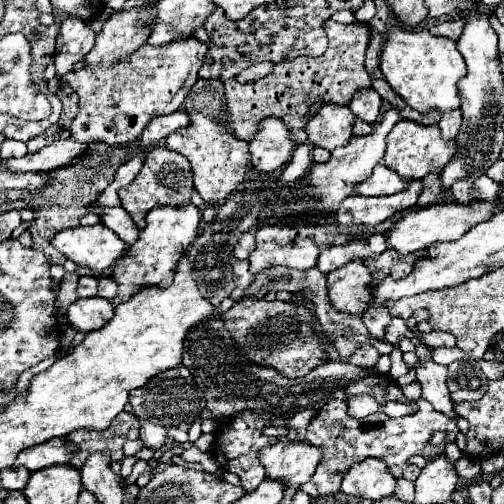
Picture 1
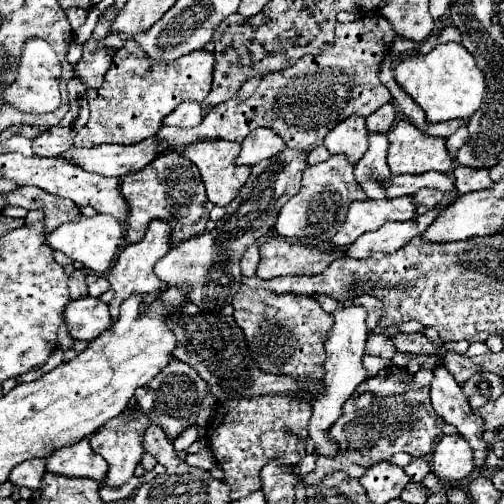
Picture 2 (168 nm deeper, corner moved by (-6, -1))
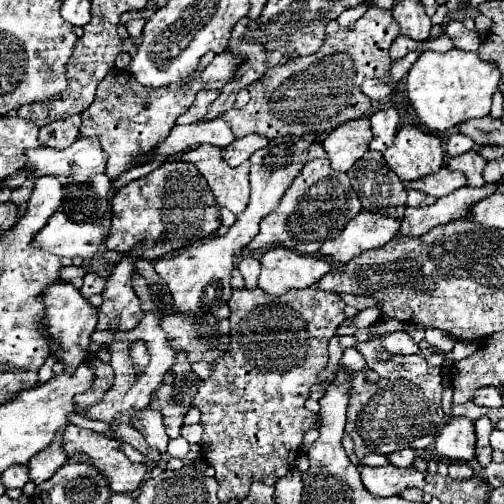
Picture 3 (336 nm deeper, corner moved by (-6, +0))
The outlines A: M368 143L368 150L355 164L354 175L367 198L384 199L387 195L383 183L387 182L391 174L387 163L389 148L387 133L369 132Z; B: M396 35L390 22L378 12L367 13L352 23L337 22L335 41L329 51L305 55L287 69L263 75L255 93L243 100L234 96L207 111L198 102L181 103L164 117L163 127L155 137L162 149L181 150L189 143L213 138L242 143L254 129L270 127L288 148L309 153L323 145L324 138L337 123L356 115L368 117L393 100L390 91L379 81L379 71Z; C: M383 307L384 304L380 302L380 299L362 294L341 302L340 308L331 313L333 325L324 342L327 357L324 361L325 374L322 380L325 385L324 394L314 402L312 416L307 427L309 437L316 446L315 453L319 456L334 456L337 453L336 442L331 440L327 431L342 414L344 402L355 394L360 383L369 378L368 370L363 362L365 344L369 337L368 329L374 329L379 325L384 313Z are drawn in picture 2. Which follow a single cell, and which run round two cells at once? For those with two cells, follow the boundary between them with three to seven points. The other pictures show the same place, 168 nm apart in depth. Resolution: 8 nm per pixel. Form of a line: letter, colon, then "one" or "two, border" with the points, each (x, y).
A: one
B: two, border (206, 111), (201, 121), (194, 126), (163, 126)
C: two, border (355, 297), (354, 300), (367, 311), (365, 324), (368, 328)

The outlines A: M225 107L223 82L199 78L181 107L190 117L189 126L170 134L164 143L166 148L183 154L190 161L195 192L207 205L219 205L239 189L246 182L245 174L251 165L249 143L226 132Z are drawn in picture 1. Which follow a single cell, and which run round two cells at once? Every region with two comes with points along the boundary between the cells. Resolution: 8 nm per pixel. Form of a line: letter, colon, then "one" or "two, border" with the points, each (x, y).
A: one

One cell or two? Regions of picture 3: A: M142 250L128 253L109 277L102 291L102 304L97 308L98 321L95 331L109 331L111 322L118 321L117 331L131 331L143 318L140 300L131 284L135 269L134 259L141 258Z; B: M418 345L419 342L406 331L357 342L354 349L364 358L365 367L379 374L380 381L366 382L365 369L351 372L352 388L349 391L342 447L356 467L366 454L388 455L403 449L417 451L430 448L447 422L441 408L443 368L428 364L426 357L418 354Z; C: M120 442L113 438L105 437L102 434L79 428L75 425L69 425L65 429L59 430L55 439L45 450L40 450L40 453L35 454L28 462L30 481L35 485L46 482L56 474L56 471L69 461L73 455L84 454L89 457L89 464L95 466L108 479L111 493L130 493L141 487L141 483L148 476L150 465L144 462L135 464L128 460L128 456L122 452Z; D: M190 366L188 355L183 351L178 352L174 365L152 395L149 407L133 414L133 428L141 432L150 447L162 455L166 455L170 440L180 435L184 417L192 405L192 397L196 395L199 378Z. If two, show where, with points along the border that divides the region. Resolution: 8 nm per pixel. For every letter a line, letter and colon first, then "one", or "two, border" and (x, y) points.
A: one
B: two, border (379, 338), (382, 346), (390, 353), (417, 353)
C: two, border (65, 429), (62, 445), (64, 451), (70, 457)
D: two, border (149, 407), (156, 409), (161, 414), (163, 428), (170, 439)

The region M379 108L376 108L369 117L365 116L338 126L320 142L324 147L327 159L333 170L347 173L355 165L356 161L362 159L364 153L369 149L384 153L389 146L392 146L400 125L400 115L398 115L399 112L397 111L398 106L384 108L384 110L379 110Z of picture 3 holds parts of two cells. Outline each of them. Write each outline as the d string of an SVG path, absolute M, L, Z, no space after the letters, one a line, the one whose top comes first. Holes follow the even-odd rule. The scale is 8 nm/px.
M396 105L394 108L384 108L384 110L379 110L379 108L376 108L374 113L369 116L373 133L369 149L384 153L394 143L399 130L400 115L398 115L398 106Z
M369 117L345 122L320 143L333 170L347 173L369 150L373 133Z

